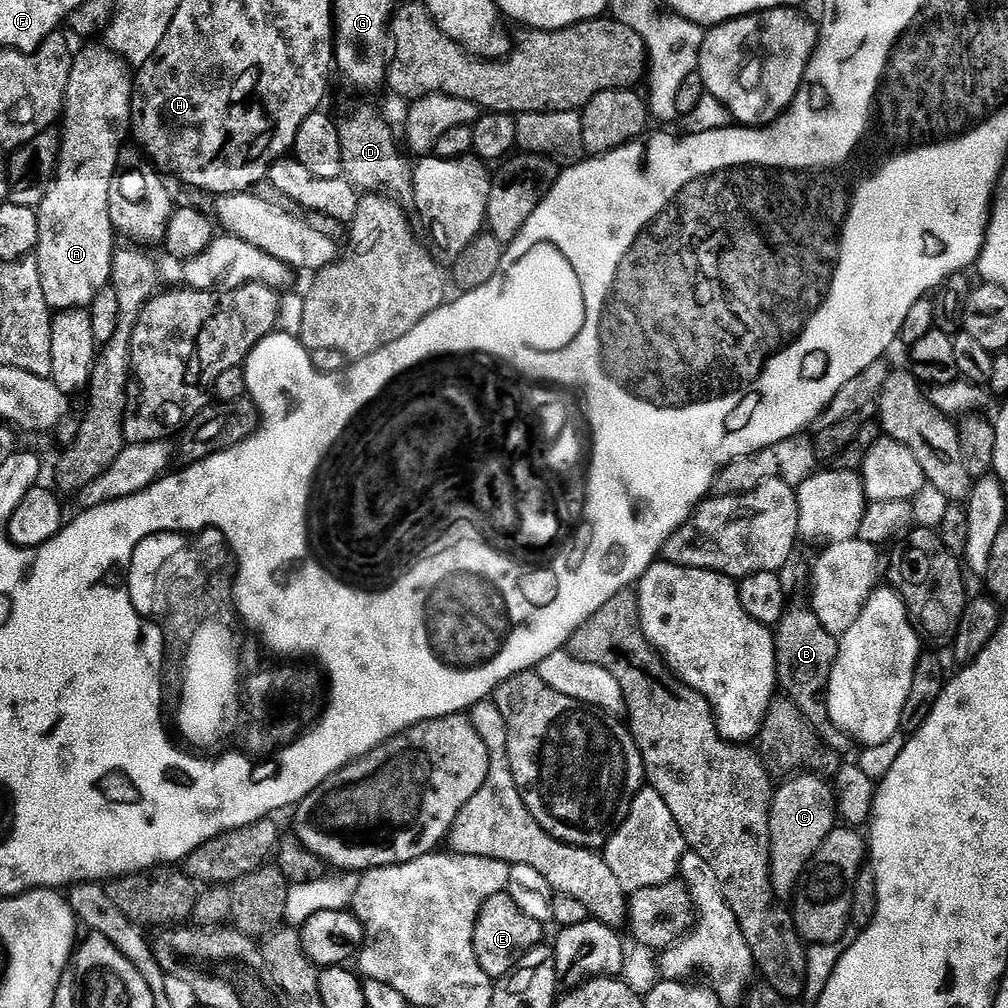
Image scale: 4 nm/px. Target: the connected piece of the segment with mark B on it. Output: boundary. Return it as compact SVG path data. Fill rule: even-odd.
M791 605L783 614L779 624L774 628L776 637L776 679L786 691L787 699L802 710L802 714L810 722L810 726L824 739L827 748L847 754L854 748L854 741L841 732L828 716L826 689L832 673L832 663L836 660L838 647L837 637L823 629L822 624L813 611L804 606Z

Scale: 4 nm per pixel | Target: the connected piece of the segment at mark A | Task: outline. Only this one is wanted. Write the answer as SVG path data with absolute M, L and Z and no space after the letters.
M101 46L101 48L84 48L81 52L75 53L70 78L66 86L64 95L64 107L62 109L62 124L64 128L60 132L60 160L56 163L56 174L54 182L49 184L39 209L36 213L38 218L38 242L36 243L35 258L38 262L38 270L42 274L42 294L46 294L46 302L49 308L53 310L63 310L65 308L83 308L87 309L88 305L94 302L94 298L103 288L109 287L112 279L112 257L115 256L118 247L118 233L110 222L110 182L118 170L120 163L120 153L125 147L126 137L130 132L132 123L132 89L134 87L133 77L130 75L130 68L125 61L121 60L111 48Z

